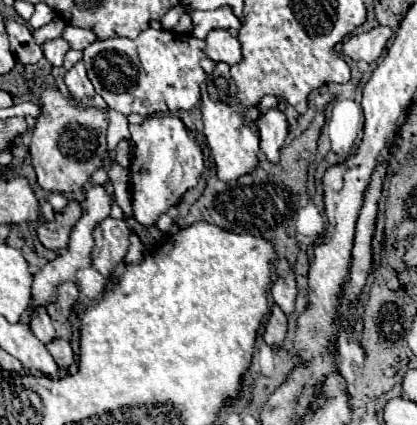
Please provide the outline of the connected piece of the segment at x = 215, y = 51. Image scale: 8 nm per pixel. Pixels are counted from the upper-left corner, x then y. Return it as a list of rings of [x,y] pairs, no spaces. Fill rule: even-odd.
[[[214,30],[206,36],[206,54],[214,62],[226,62],[226,64],[242,62],[240,42],[228,30]]]

